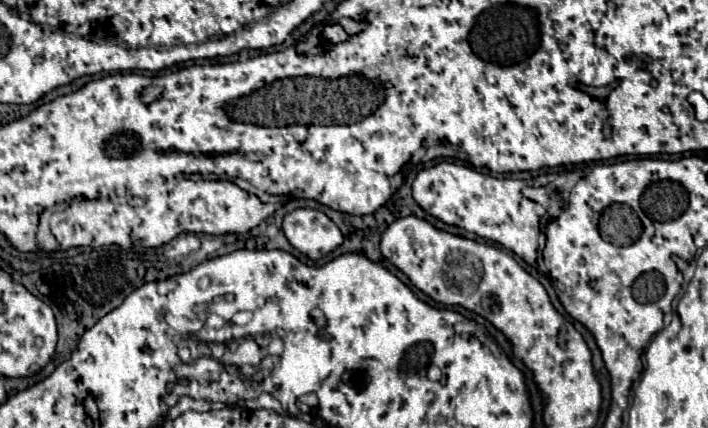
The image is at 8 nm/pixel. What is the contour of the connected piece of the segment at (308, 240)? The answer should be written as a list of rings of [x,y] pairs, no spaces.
[[[296,208],[282,220],[282,230],[288,242],[312,260],[330,254],[342,244],[342,232],[338,226],[320,210]]]

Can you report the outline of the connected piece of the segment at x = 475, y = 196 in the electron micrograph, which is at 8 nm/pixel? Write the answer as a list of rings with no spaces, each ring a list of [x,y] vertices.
[[[443,161],[432,168],[420,170],[412,184],[412,192],[414,192],[414,200],[430,216],[446,224],[456,224],[486,240],[494,240],[504,248],[512,250],[514,254],[518,254],[530,266],[538,266],[536,242],[540,236],[540,216],[546,210],[540,208],[538,202],[528,200],[522,194],[524,186],[526,186],[524,180],[494,178],[476,172],[468,166]]]

